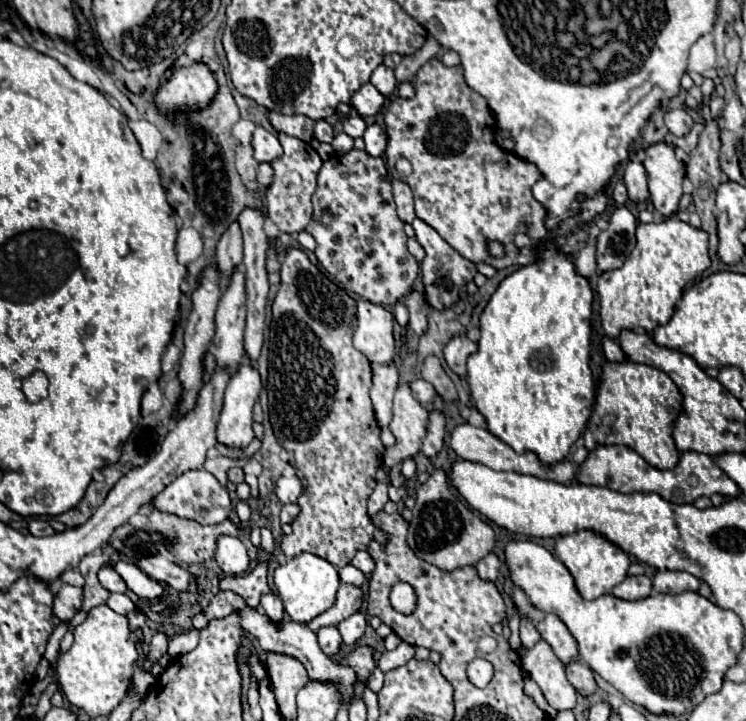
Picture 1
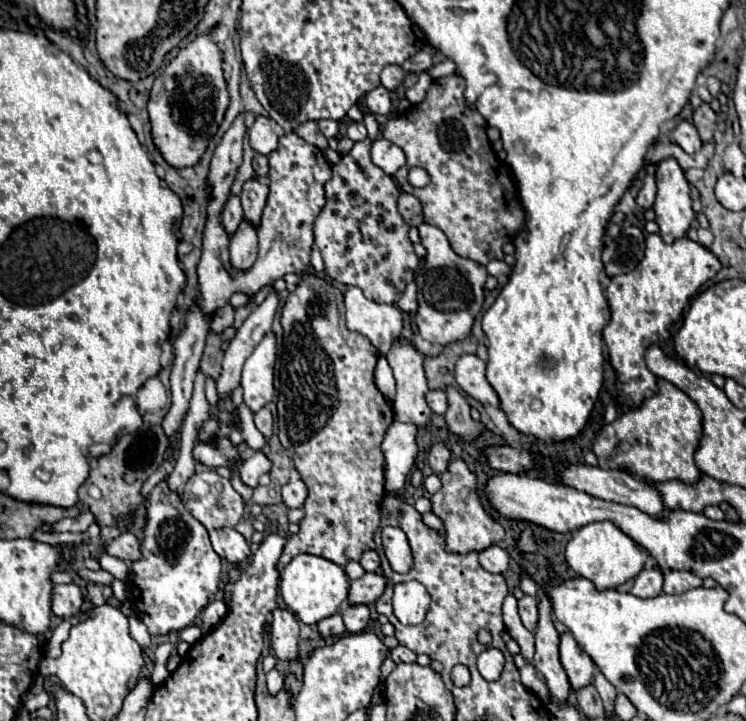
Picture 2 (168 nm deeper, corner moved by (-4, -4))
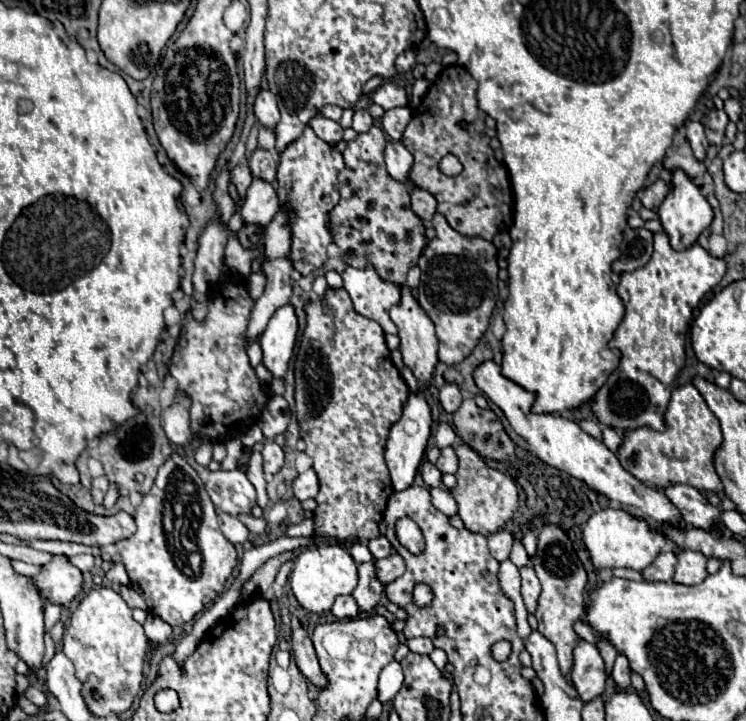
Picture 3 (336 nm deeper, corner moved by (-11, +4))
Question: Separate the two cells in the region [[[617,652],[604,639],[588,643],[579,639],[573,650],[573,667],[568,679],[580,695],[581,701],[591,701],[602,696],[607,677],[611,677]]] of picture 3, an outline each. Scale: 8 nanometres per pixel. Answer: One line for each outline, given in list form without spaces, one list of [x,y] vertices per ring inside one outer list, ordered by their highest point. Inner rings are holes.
[[[579,639],[574,646],[573,667],[568,679],[580,695],[581,701],[591,701],[594,697],[603,695],[607,676],[597,644]]]
[[[597,639],[597,647],[600,650],[600,656],[605,663],[605,674],[607,677],[611,677],[611,671],[614,668],[614,662],[616,660],[617,652],[612,645],[608,644],[604,639]]]

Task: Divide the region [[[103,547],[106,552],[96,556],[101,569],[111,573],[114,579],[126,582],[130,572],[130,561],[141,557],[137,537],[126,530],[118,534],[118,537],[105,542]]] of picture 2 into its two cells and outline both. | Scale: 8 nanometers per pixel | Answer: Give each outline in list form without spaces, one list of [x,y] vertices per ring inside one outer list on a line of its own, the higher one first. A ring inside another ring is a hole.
[[[127,530],[118,534],[118,537],[110,539],[109,542],[105,542],[103,547],[109,556],[117,557],[128,563],[141,557],[137,537]]]
[[[106,552],[98,554],[96,556],[98,564],[101,565],[101,569],[111,573],[114,579],[120,579],[120,581],[126,582],[126,578],[129,577],[130,564],[122,561],[117,557],[109,556]]]

